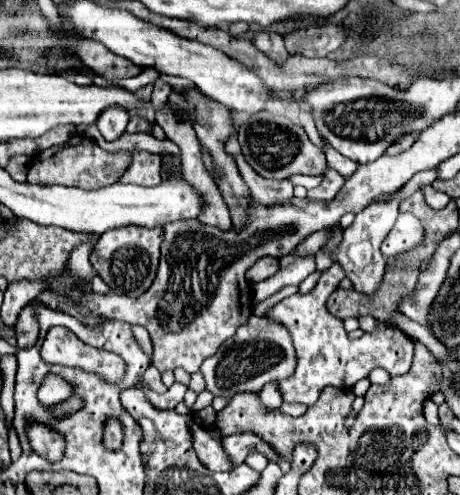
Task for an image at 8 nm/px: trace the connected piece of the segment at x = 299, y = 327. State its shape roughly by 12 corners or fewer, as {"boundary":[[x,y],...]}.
{"boundary":[[340,265],[268,313],[288,327],[296,373],[286,403],[312,405],[382,367],[408,373],[414,341],[398,327],[350,341],[326,299]]}

